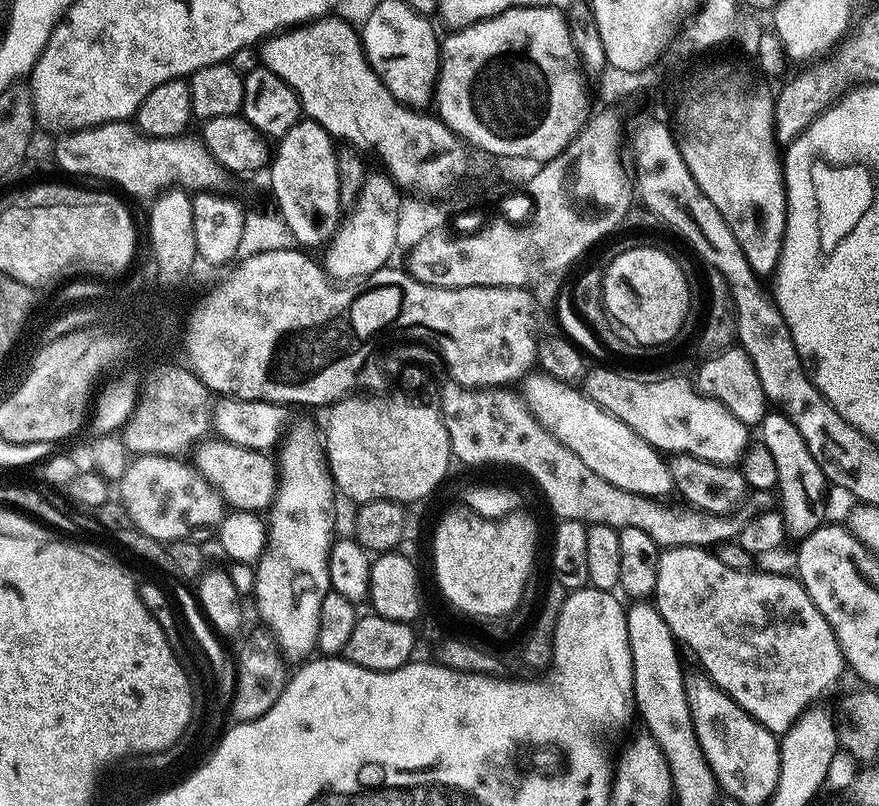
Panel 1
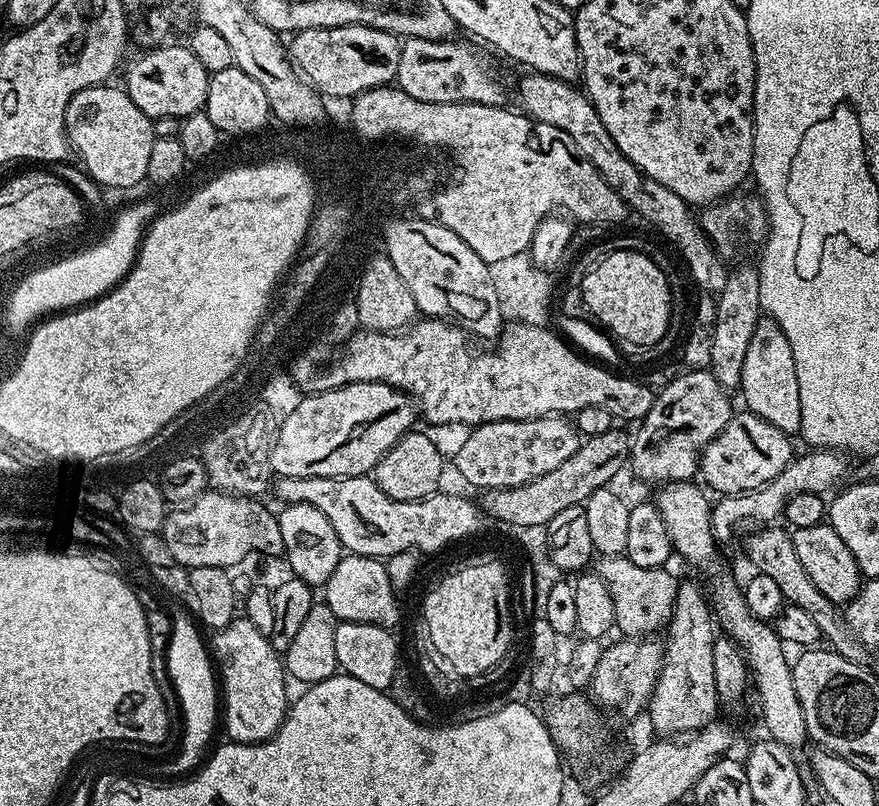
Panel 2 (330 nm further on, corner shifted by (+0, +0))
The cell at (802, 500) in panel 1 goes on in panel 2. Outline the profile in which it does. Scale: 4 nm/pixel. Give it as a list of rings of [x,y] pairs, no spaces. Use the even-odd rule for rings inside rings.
[[[761,318],[754,330],[754,338],[750,338],[750,347],[746,349],[746,358],[742,362],[739,395],[744,395],[743,407],[753,412],[758,418],[770,422],[770,426],[778,426],[778,430],[789,434],[799,433],[802,426],[802,402],[798,398],[798,370],[794,370],[794,350],[790,350],[790,342],[786,334],[782,334],[782,326],[771,318]]]

